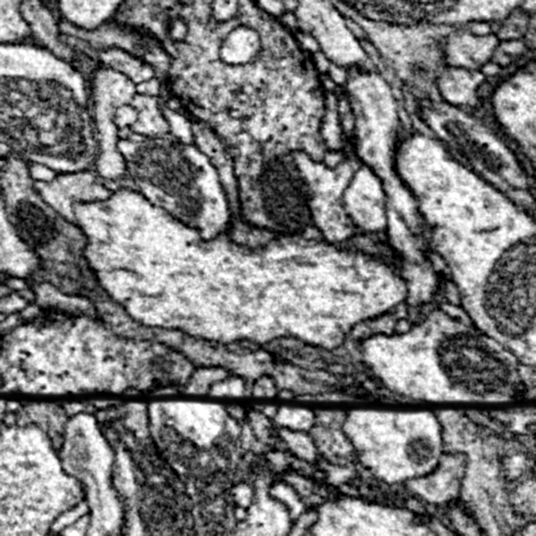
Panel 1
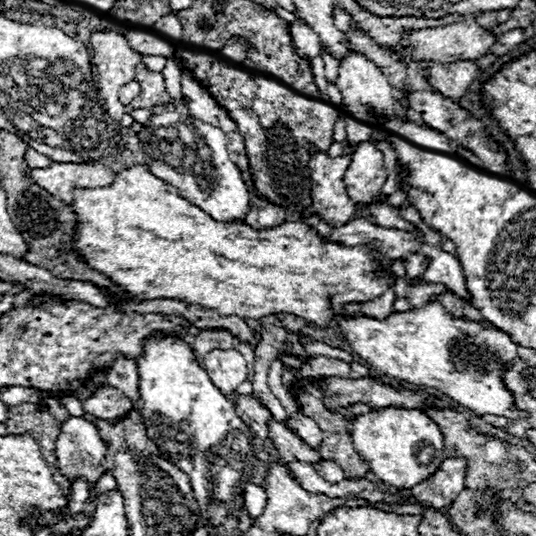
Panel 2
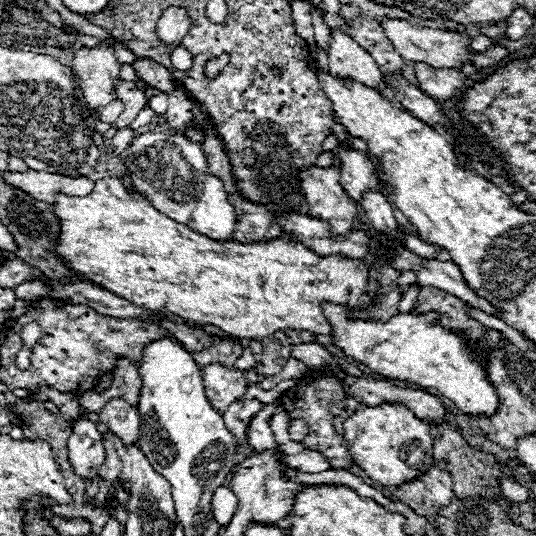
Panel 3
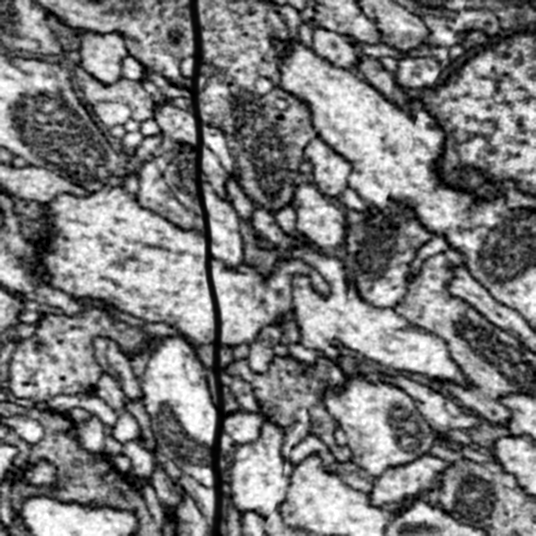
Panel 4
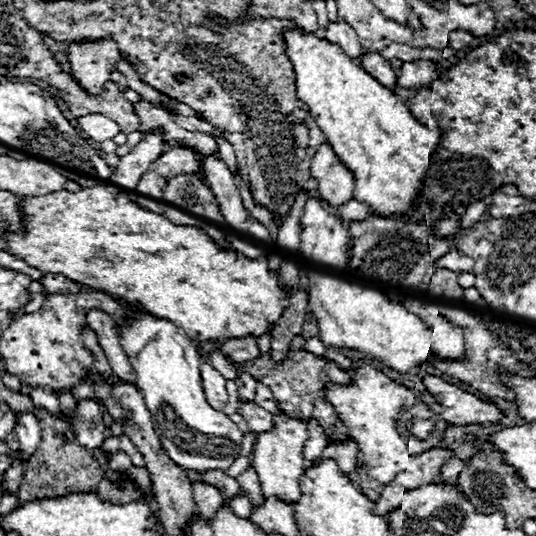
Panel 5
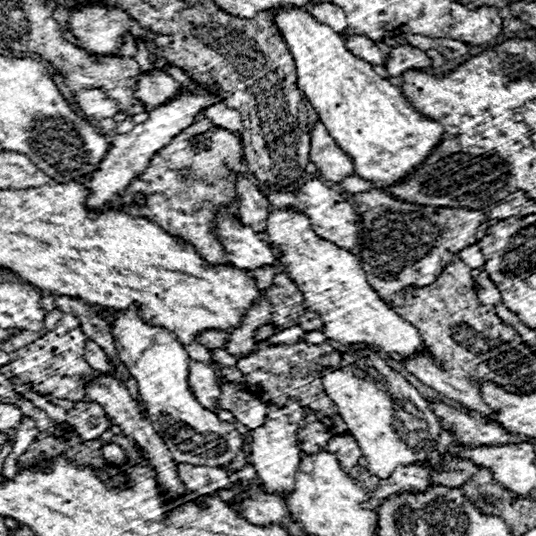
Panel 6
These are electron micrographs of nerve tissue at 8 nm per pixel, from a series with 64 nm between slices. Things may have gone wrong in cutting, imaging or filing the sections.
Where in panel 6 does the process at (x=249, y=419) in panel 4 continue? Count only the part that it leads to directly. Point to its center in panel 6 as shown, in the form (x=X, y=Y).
(x=251, y=414)

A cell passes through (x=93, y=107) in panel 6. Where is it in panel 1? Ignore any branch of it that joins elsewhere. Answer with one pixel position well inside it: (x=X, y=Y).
(x=126, y=116)

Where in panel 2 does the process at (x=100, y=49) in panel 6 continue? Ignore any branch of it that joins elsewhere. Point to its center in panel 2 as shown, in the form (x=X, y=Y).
(x=116, y=62)

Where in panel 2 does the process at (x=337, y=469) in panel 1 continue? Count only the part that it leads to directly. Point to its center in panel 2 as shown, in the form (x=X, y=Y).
(x=330, y=471)

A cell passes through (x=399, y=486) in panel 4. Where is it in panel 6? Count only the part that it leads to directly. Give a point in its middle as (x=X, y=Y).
(x=404, y=479)

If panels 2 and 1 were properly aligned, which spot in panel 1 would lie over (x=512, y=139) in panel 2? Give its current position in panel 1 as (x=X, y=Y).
(x=511, y=146)

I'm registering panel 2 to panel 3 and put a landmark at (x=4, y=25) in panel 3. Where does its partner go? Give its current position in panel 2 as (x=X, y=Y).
(x=16, y=1)

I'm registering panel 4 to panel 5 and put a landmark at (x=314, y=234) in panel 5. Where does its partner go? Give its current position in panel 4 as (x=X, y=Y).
(x=311, y=213)

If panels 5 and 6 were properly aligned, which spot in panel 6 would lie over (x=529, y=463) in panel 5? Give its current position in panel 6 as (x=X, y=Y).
(x=527, y=479)

